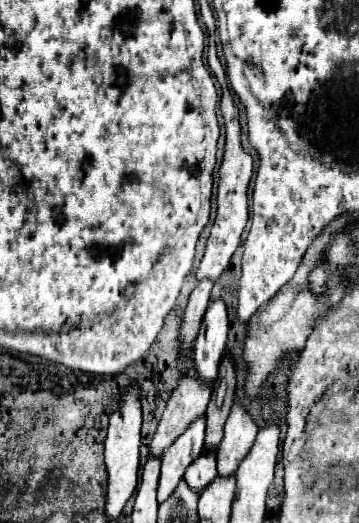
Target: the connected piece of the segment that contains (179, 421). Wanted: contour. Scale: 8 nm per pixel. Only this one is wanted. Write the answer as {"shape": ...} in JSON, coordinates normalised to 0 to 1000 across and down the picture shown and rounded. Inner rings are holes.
{"shape":[[[543,709],[510,713],[465,767],[432,836],[415,851],[415,862],[448,870],[454,859],[471,855],[493,839],[493,832],[515,824],[515,813],[526,813],[526,805],[543,805],[571,790],[582,759],[588,759],[582,728],[560,725]]]}

